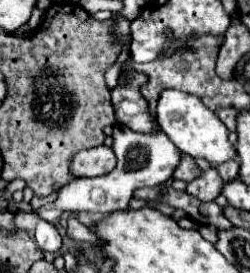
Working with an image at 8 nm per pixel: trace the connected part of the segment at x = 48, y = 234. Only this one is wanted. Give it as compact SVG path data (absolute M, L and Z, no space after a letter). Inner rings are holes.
M44 220L36 228L36 242L38 242L40 250L44 250L44 252L58 252L62 246L62 238L60 238L56 226L50 222L44 222Z

